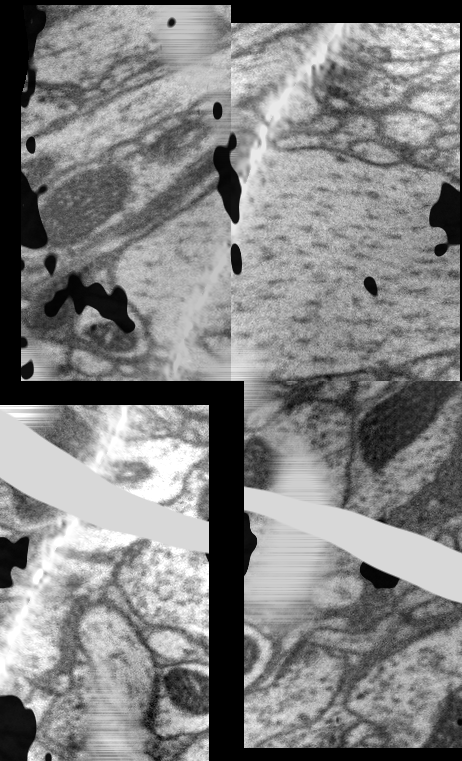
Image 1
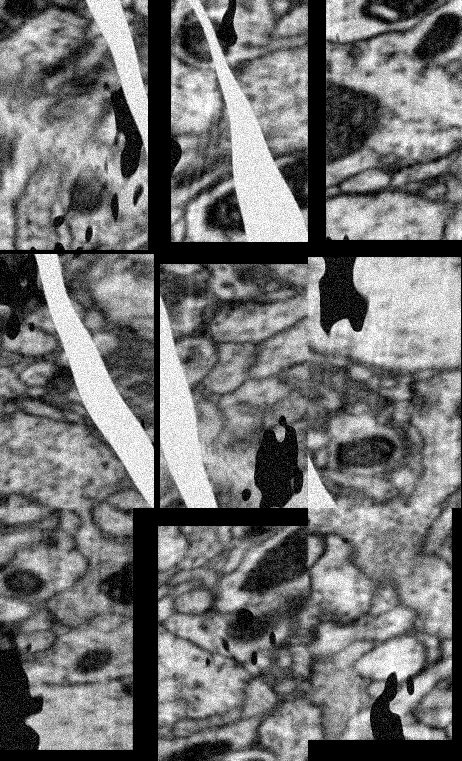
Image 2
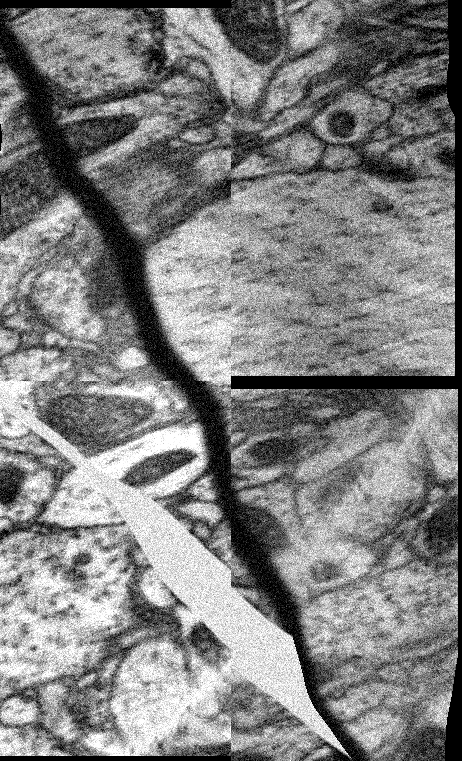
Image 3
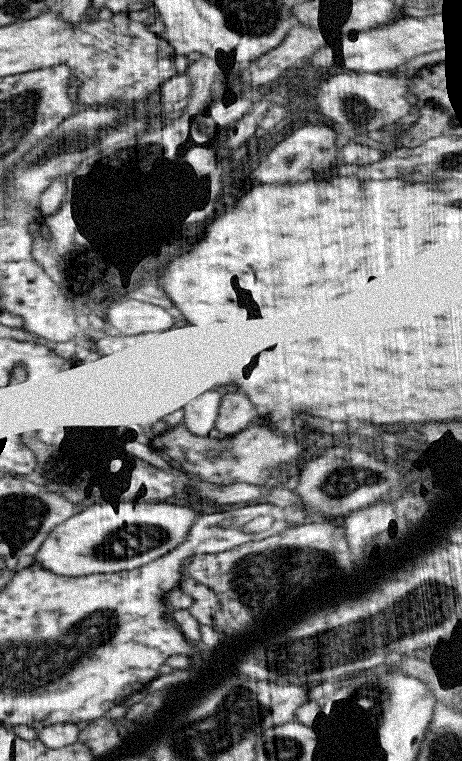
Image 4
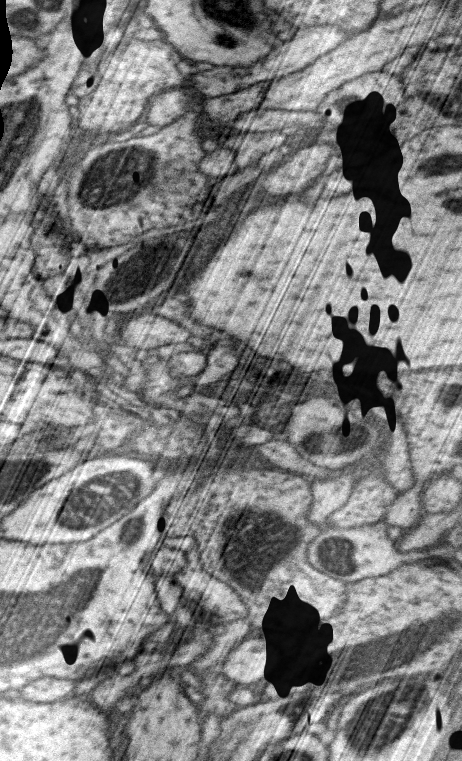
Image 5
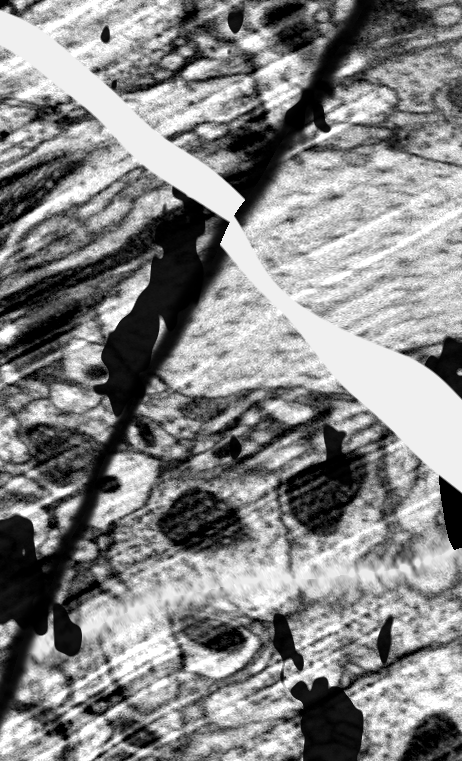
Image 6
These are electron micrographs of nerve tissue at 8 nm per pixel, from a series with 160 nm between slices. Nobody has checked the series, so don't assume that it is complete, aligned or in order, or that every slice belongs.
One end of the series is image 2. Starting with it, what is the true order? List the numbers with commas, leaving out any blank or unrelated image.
2, 5, 4, 3, 6, 1

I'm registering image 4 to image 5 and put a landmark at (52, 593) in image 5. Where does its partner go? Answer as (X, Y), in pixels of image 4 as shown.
(70, 632)

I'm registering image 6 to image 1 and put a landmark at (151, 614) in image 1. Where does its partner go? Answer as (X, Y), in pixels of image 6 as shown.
(137, 581)

